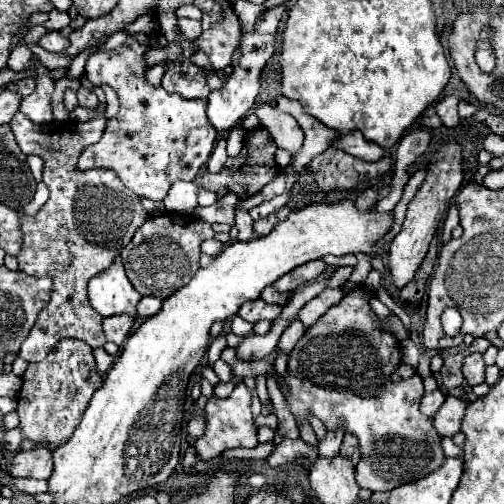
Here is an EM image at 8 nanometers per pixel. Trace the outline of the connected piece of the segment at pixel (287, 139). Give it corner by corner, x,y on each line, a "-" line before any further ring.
262,104
254,110
256,118
260,120
262,126
266,126
274,138
274,142
278,144
278,148
284,148
288,152
292,152
292,156
296,154
296,150
300,150
304,134
298,126
298,122
284,112
274,110
270,104

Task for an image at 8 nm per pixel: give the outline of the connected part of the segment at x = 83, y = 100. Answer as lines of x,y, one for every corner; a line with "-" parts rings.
80,86
80,90
76,94
78,94
80,106
84,106
84,108
96,108
98,106
98,98
96,98
96,94
92,90
86,90
86,88

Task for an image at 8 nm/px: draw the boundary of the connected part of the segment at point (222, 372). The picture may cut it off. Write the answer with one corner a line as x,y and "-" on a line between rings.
218,360
212,368
214,368
214,372
218,374
218,378
220,378
222,382
232,382
232,380
234,380
234,378
232,378
232,368
230,368
224,360

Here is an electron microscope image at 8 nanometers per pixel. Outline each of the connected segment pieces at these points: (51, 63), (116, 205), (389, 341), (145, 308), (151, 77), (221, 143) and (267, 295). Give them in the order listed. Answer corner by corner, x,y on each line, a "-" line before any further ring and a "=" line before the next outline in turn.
28,44
28,48
32,50
32,54
41,58
42,64
51,71
59,68
69,68
72,62
72,58
69,56
48,52
42,47
36,46
36,44
=
20,112
10,126
22,152
36,154
44,160
42,174
44,184
50,190
48,202
34,218
24,214
22,208
17,210
24,234
24,244
18,254
20,270
30,276
46,276
52,280
52,298
38,314
38,320
30,330
30,336
22,342
18,356
26,362
40,362
64,338
84,340
92,348
104,346
106,336
102,330
102,316
90,306
86,284
92,276
100,274
114,262
148,214
142,208
140,198
128,190
112,170
80,172
76,168
84,146
100,140
106,126
104,114
88,122
66,122
50,134
42,134
42,128
=
360,286
360,288
356,288
354,292
350,292
348,296
344,296
336,306
328,308
328,310
322,314
320,322
318,322
314,328
310,328
310,330
298,340
296,348
294,348
292,354
290,354
290,362
288,362
288,372
290,372
290,376
286,376
286,384
288,384
290,390
292,390
292,394
288,396
288,406
290,406
290,410
292,410
292,414
294,414
294,416
302,416
304,420
308,420
308,412
314,412
314,414
326,424
328,430
336,428
338,420
344,418
344,420
346,420
346,432
358,436
358,440
360,440
361,459
355,467
356,480
358,480
360,488
368,488
368,490
372,490
372,492
376,492
376,490
380,490
380,492
394,490
394,488
398,488
398,486
402,486
402,484
406,484
406,482
414,482
414,480
418,480
418,478
424,478
426,474
438,470
438,466
442,466
442,462
446,460
446,454
444,454
442,444
440,444
442,438
440,438
440,434
434,430
432,418
426,418
426,416
420,414
420,410
418,410
420,400
422,400
422,396
424,396
422,378
420,378
420,376
412,376
412,378
400,380
400,382
392,382
392,378
390,378
390,374
398,368
400,358
402,358
402,354
400,354
400,344
398,344
398,340
396,340
392,334
378,332
378,316
374,314
374,310
372,310
370,304
368,304
368,290
366,290
364,286
=
144,296
140,302
138,302
138,316
140,318
148,318
148,316
152,316
152,314
156,314
158,310
160,310
160,306
162,306
162,300
158,300
158,298
154,298
154,296
=
160,62
160,64
156,64
156,66
150,68
150,72
146,74
146,78
148,78
148,82
152,86
160,86
160,80
162,80
164,72
166,72
166,62
=
222,136
222,138
218,140
218,144
216,144
216,148
214,148
214,152
212,152
206,168
208,168
210,172
218,172
218,170
224,168
226,158
228,158
228,154
226,154
226,138
=
268,286
262,292
262,300
268,304
286,304
286,292
278,292
274,286

